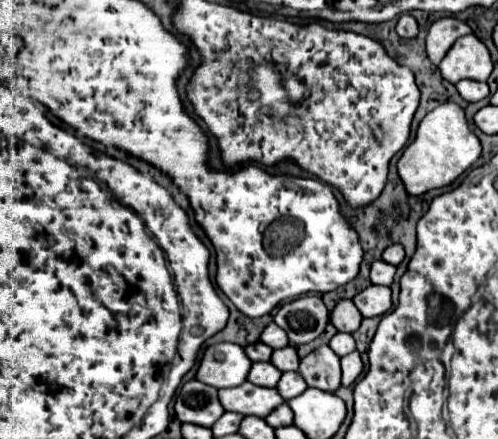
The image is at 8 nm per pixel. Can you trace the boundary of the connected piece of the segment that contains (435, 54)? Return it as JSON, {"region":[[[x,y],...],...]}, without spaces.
{"region":[[[441,18],[433,22],[427,34],[427,56],[437,66],[453,42],[465,34],[471,34],[471,28],[455,18]]]}

